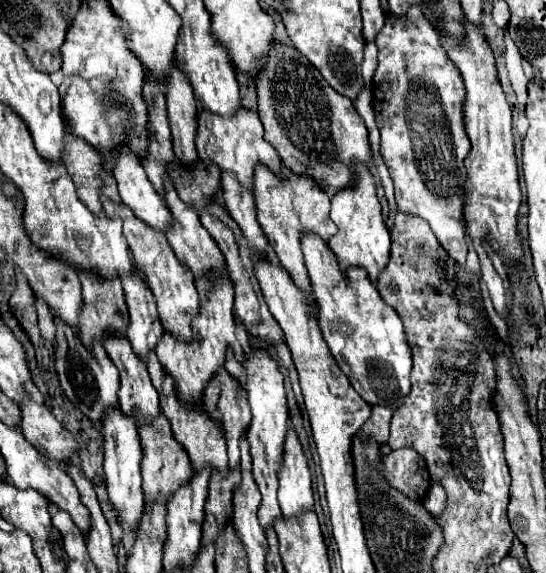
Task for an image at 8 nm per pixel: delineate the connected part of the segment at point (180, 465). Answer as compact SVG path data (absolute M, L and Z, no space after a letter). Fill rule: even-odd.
M157 414L155 418L143 418L141 424L137 426L137 430L139 430L139 438L141 438L141 450L143 450L141 474L143 474L145 504L151 506L159 494L169 498L177 488L181 488L181 484L185 484L191 478L193 466L191 466L191 460L189 460L185 448L181 448L181 444L177 444L177 440L173 438L169 420L165 420L163 414Z

